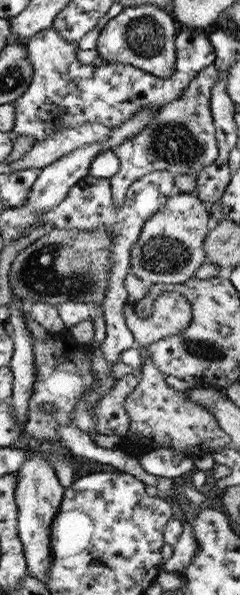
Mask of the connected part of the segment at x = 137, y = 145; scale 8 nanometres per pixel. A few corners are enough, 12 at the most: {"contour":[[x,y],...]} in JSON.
{"contour":[[216,64],[135,136],[114,146],[108,180],[123,207],[155,171],[196,175],[218,155]]}

